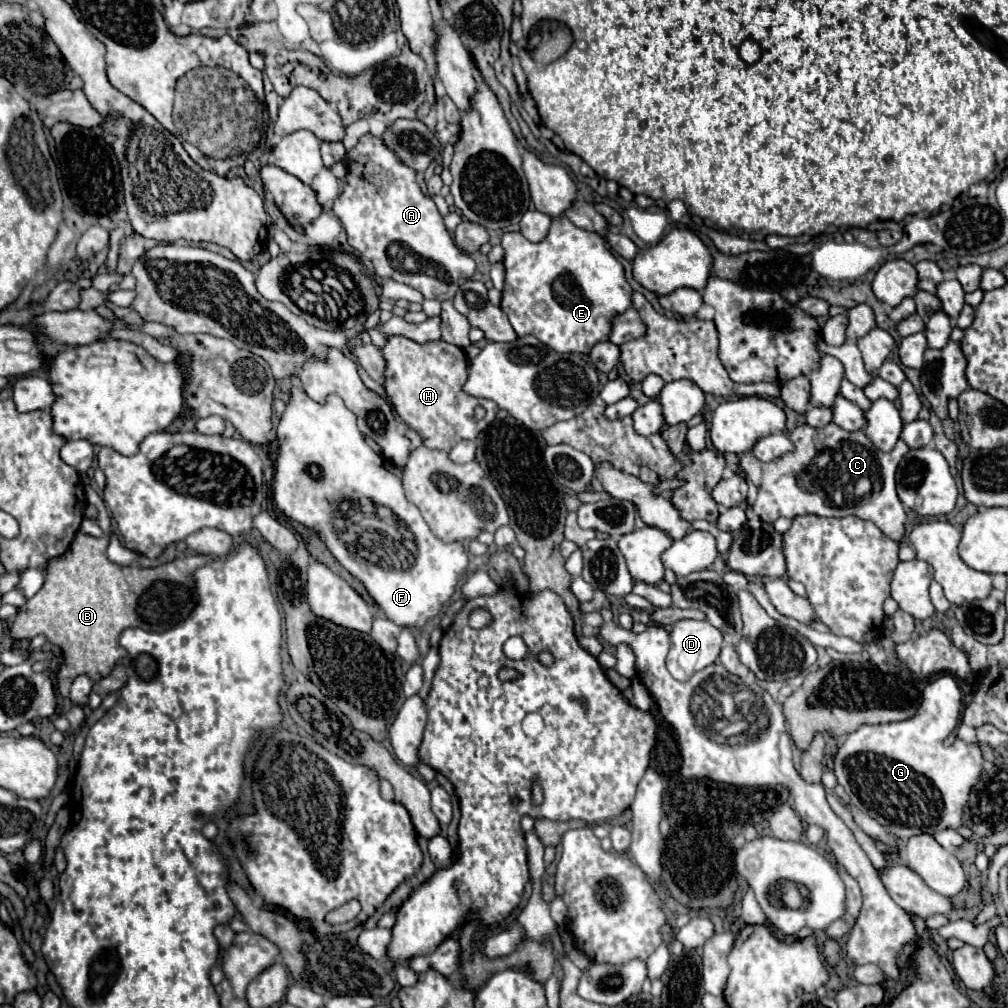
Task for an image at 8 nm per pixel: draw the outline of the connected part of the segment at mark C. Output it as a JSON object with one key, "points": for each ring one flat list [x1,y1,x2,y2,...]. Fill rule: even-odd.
{"points":[[828,423,822,429,812,429,810,425,800,425,792,431,790,439,794,441,794,451,786,453,784,457,772,461,772,463,760,463,758,459,746,459,744,455,738,461,740,471,744,473,744,477,750,481,754,481,754,485,758,487,758,497,752,505,752,511,766,523,774,523,778,517,788,517,794,519,798,515,822,515,822,517,844,517,844,515,858,515,860,519,872,521,886,537,890,537,892,541,902,543,904,539,904,521,906,521,906,513,902,507,902,501,896,495,896,483,894,483,894,473,896,473,896,465,900,463,900,459,910,451,910,447,900,439,896,443,896,447,890,453,880,453,872,441,868,441,868,437,862,431,854,431,848,433,844,429,840,429,834,423],[750,461,756,461,756,469,758,473,752,477,750,475],[804,491,808,493,816,493,822,499,804,499]]}

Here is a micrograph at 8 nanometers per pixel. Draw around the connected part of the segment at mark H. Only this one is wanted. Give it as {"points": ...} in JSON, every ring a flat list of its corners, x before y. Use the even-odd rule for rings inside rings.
{"points":[[390,337,382,353,386,357,386,383,384,383,386,393,392,399,400,421,412,427,414,431,418,431,426,439,428,447,450,451,462,439,470,439,470,441,476,439,478,433,484,431,496,419,496,413,500,411,500,407,494,401,476,399,462,389,468,377,468,359,462,349,456,349,456,345,448,345,446,341,432,341,426,345,418,345,406,337]]}

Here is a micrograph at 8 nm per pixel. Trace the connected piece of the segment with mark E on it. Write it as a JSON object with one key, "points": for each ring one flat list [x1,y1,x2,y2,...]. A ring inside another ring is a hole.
{"points":[[568,217,552,219,550,233,542,243,530,243,522,233,504,233,502,247,506,251,506,283,500,309,510,319,518,337,534,335,556,353,588,355,596,343,608,341,612,319,632,307,632,287,624,277,622,263,608,251,606,241,598,233,576,227],[504,297,512,297,512,305,504,305]]}

